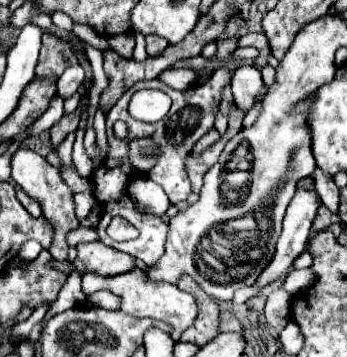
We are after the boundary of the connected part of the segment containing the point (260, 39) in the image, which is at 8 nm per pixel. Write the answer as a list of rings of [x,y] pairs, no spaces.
[[[246,34],[244,38],[240,38],[240,44],[238,46],[254,46],[260,50],[260,56],[256,58],[256,66],[262,68],[266,62],[266,58],[270,56],[270,44],[268,44],[268,38],[264,34]]]

